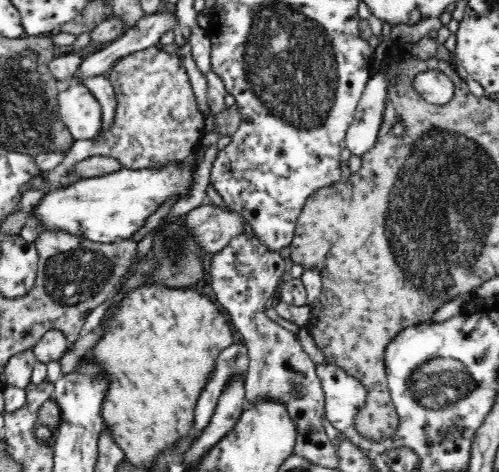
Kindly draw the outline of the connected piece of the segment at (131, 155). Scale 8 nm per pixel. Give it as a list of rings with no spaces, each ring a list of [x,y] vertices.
[[[157,46],[147,47],[120,58],[106,75],[117,99],[111,126],[95,139],[75,141],[68,155],[47,171],[44,191],[66,188],[69,166],[90,156],[117,159],[123,169],[160,169],[187,161],[201,146],[205,115],[197,107],[189,77],[177,54],[171,55]]]

